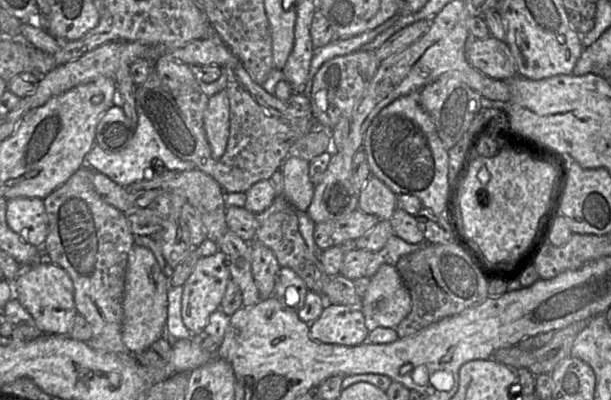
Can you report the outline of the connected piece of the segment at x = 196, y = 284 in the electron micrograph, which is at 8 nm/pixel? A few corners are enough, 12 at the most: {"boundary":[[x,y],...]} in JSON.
{"boundary":[[226,255],[202,256],[183,284],[192,334],[219,309],[231,275]]}

